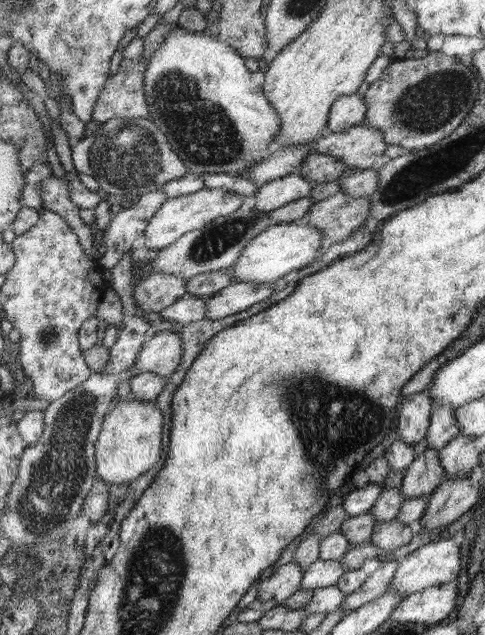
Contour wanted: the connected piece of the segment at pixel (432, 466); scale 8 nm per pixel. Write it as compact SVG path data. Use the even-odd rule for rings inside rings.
M427 448L414 459L414 463L403 471L399 489L405 498L430 496L437 486L446 479L440 459L439 449Z

